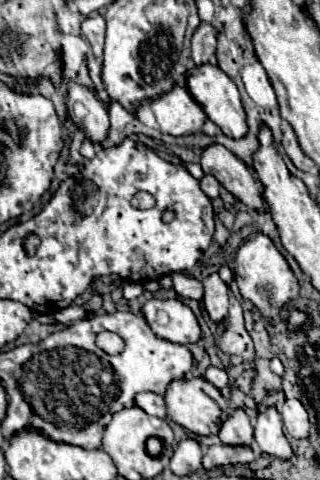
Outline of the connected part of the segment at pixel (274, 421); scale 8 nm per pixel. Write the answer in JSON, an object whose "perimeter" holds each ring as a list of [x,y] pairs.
{"perimeter":[[[276,406],[262,408],[254,420],[254,438],[258,446],[276,458],[290,458],[292,448],[282,432],[282,416]]]}

